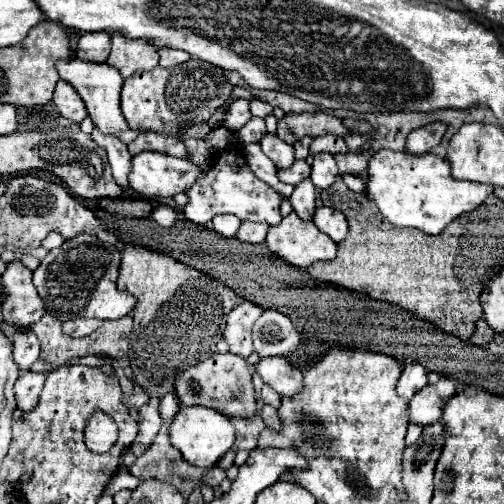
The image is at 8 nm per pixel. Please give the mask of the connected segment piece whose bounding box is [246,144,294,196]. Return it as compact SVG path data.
M250 144L250 146L246 148L246 162L250 164L252 172L254 172L260 180L268 182L268 186L272 186L274 190L278 190L278 192L284 194L284 196L290 196L290 194L292 194L294 188L292 188L290 184L284 184L284 182L278 180L276 166L274 166L272 160L262 152L260 144Z

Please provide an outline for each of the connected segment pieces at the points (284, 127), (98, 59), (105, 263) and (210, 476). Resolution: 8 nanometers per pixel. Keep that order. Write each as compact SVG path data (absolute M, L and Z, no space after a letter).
M306 112L306 114L288 114L278 122L278 138L294 144L302 136L322 136L322 134L352 134L344 122L326 112Z
M88 32L82 34L76 50L76 58L94 62L94 64L104 64L110 54L110 36L104 32Z
M78 234L42 258L40 266L34 270L34 286L44 300L46 310L62 322L72 318L118 320L130 314L136 306L132 294L116 288L118 268L120 250L114 244L102 242L92 234Z
M214 466L214 468L210 468L210 470L200 478L200 482L202 482L202 484L208 484L208 486L212 486L212 488L216 488L224 478L226 478L226 472L220 470L218 466Z

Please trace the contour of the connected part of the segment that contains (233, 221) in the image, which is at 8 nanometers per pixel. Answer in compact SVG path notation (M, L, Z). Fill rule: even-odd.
M220 214L220 216L216 216L212 220L212 224L214 224L214 230L218 234L232 238L232 236L236 236L236 232L238 232L238 228L240 228L242 222L236 216L232 216L232 214Z

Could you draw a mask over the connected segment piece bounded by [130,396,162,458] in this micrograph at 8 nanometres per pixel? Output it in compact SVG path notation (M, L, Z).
M150 396L150 404L146 404L144 408L140 408L138 412L138 436L134 440L134 444L130 446L132 454L136 458L140 458L152 444L154 444L154 438L162 426L162 418L158 414L158 406L160 406L160 398L158 396Z

